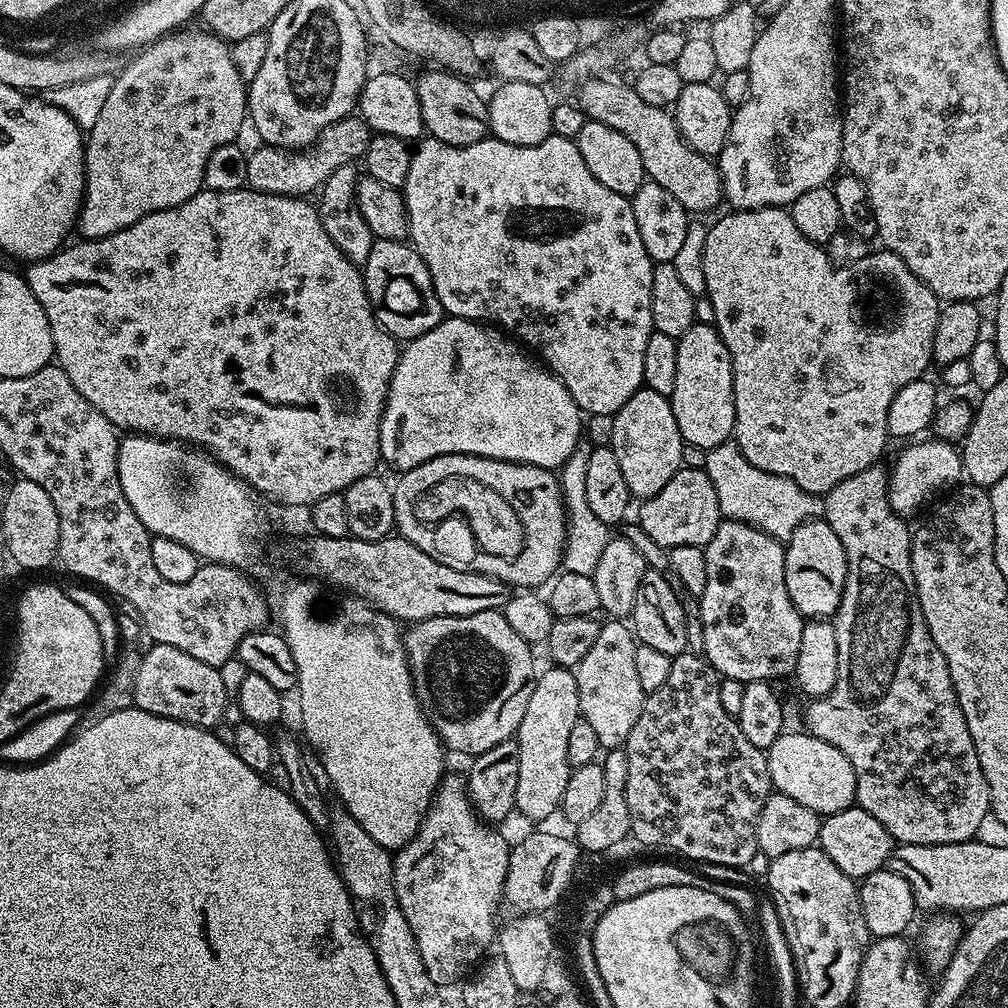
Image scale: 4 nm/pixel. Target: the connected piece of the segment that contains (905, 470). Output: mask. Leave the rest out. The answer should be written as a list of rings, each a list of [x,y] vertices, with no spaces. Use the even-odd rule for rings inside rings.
[[[924,438],[919,442],[912,442],[901,447],[904,449],[897,454],[896,461],[893,462],[888,472],[888,501],[899,516],[912,518],[912,515],[931,496],[939,497],[941,493],[951,489],[961,479],[962,456],[957,445],[939,438],[928,439]],[[943,488],[948,489],[943,490]]]

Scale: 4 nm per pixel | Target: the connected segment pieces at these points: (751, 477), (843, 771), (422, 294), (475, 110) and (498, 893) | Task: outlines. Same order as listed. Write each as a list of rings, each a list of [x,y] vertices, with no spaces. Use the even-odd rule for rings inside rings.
[[[725,442],[708,449],[704,472],[714,482],[714,494],[718,494],[721,517],[741,520],[778,541],[786,542],[802,522],[814,520],[824,515],[824,501],[821,497],[802,490],[790,478],[758,470],[746,462],[746,454],[734,442]]]
[[[785,730],[767,748],[766,755],[773,789],[794,798],[794,802],[802,802],[806,810],[814,810],[823,818],[853,807],[856,798],[854,766],[850,766],[846,754],[830,746],[830,742],[822,742],[822,738],[804,730]]]
[[[373,239],[370,258],[366,258],[362,266],[362,275],[377,322],[397,341],[407,342],[418,338],[446,319],[444,307],[430,278],[430,270],[411,243]]]
[[[432,70],[415,77],[418,106],[422,106],[424,131],[431,139],[441,140],[450,146],[470,146],[489,135],[488,105],[471,88],[467,79],[447,70]]]
[[[448,774],[436,789],[420,829],[405,848],[395,853],[392,861],[398,906],[402,906],[402,914],[406,914],[410,930],[414,930],[418,954],[422,954],[422,966],[426,966],[426,974],[430,974],[430,978],[438,985],[447,986],[456,979],[459,981],[469,969],[484,960],[489,951],[487,948],[491,944],[493,947],[497,939],[496,911],[502,908],[510,841],[492,828],[495,827],[481,820],[473,808],[465,777]]]

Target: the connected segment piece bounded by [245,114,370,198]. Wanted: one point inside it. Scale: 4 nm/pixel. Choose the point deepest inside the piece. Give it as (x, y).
(281, 171)

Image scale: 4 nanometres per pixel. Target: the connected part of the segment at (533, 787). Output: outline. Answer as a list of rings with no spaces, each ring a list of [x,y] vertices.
[[[548,666],[545,672],[543,669],[536,677],[530,703],[526,705],[526,714],[522,717],[522,726],[514,737],[520,748],[516,808],[522,815],[532,820],[544,820],[552,811],[555,813],[559,809],[568,776],[573,769],[566,758],[566,738],[574,722],[580,719],[575,671],[557,666]]]

